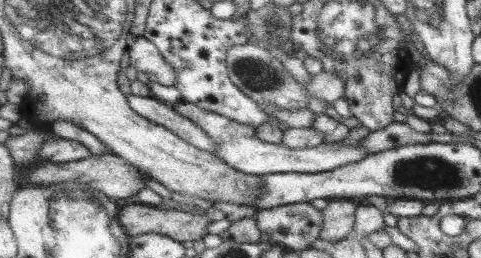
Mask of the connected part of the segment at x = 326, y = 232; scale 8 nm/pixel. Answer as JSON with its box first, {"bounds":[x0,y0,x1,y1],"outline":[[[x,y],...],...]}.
{"bounds":[319,199,357,241],"outline":[[[348,199],[329,200],[321,210],[323,223],[319,238],[327,241],[344,239],[356,226],[357,207]]]}

